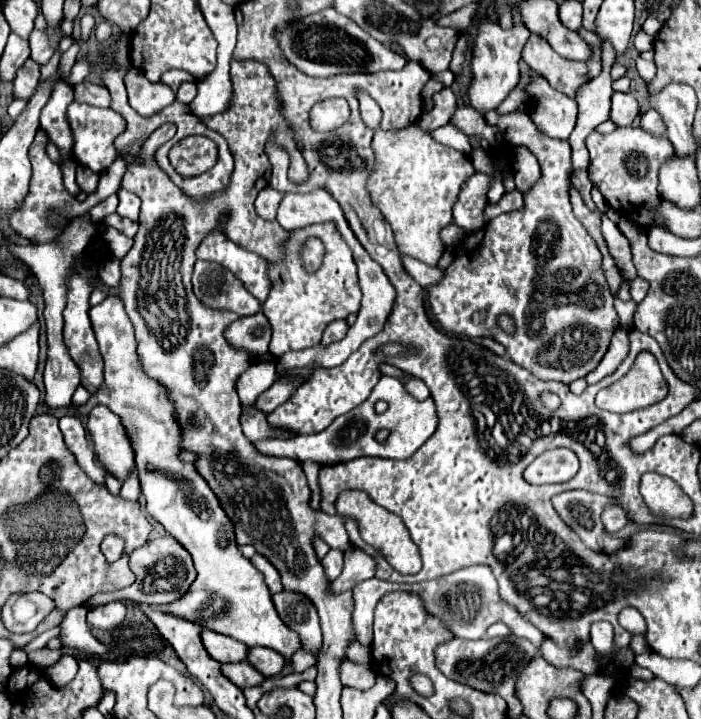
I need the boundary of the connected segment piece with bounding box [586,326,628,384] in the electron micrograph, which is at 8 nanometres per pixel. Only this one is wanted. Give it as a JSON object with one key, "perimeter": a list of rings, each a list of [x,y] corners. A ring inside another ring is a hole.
{"perimeter":[[[618,326],[616,332],[614,332],[614,336],[612,336],[612,340],[610,340],[610,346],[608,346],[604,358],[602,358],[600,364],[586,376],[586,382],[588,382],[588,384],[594,384],[594,382],[600,382],[604,376],[612,374],[612,372],[618,368],[618,364],[626,358],[626,354],[628,354],[628,332]]]}

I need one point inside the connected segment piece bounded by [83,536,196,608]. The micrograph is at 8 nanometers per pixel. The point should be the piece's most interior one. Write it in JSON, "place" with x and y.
{"place":[163,569]}

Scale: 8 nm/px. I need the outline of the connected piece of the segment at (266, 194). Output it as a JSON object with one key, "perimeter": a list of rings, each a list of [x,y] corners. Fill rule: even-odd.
{"perimeter":[[[266,186],[266,188],[258,194],[258,198],[256,198],[256,212],[258,212],[262,218],[266,218],[266,220],[274,220],[274,218],[276,218],[276,208],[278,208],[278,204],[280,204],[280,198],[282,198],[280,192],[276,192],[274,188]]]}

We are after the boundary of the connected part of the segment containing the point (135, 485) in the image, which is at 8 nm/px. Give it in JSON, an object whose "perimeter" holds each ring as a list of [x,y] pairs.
{"perimeter":[[[132,472],[126,482],[122,482],[122,492],[120,492],[120,496],[126,498],[126,500],[132,500],[132,502],[140,498],[140,482],[138,482],[136,472]]]}

